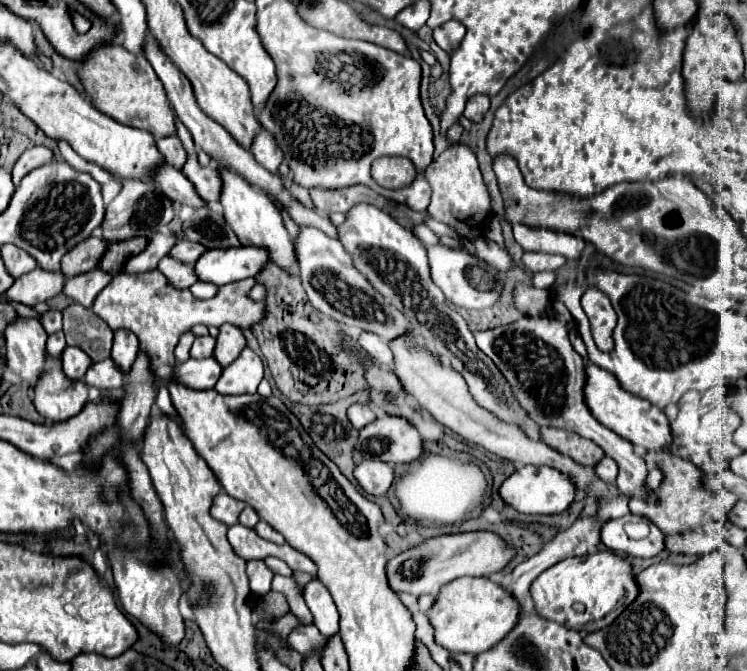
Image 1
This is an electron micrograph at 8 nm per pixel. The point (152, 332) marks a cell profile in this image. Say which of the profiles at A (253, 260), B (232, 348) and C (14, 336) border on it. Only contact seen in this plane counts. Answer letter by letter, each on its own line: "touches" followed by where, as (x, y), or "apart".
A: touches (235, 281)
B: touches (231, 324)
C: apart

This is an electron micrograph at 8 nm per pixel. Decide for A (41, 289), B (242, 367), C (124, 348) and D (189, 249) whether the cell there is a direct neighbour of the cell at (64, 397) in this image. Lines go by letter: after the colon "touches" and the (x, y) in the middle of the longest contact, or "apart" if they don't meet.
A: apart
B: apart
C: apart
D: apart

